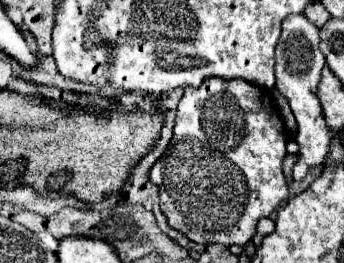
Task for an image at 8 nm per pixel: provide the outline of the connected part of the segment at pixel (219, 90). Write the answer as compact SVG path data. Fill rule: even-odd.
M205 80L197 90L185 88L177 106L173 138L163 156L151 166L149 180L159 188L159 206L167 224L197 244L245 246L259 218L271 216L287 200L281 162L287 154L287 134L271 92L245 80Z

